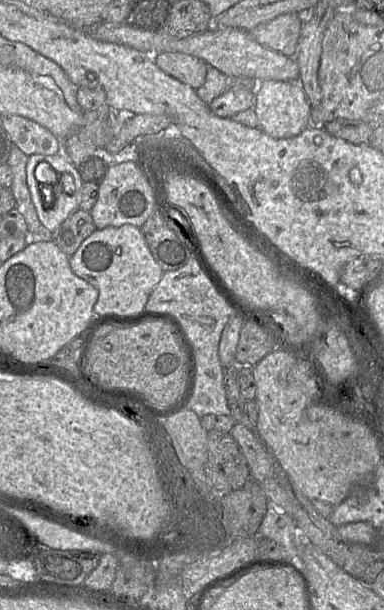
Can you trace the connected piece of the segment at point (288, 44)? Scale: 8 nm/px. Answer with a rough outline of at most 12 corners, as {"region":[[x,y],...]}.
{"region":[[300,18],[248,34],[261,47],[294,59]]}

